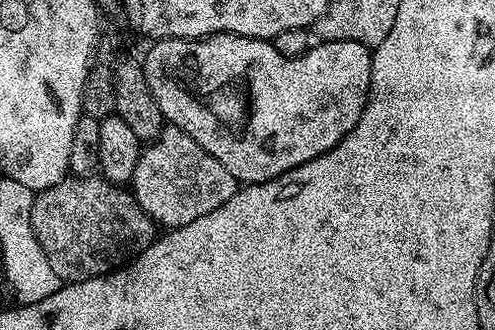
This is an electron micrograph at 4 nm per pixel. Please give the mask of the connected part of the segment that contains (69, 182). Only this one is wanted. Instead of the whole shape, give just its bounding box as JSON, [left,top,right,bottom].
[32,176,156,283]

